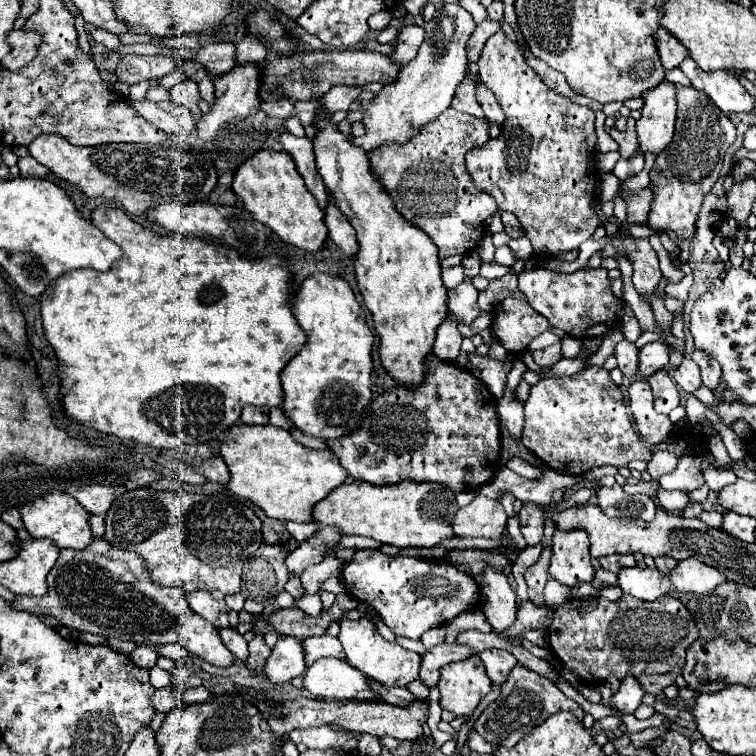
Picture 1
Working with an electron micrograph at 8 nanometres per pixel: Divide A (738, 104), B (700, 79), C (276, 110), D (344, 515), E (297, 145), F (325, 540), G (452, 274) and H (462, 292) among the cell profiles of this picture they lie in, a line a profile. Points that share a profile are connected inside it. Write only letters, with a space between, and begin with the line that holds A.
A B
C
D
E
F
G
H

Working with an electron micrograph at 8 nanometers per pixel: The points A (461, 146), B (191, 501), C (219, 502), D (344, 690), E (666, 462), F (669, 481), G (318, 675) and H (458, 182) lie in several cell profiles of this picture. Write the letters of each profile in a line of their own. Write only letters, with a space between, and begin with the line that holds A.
A H
B C
D G
E
F

